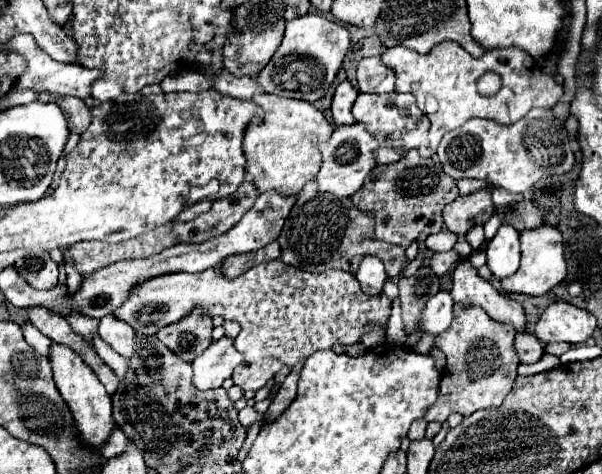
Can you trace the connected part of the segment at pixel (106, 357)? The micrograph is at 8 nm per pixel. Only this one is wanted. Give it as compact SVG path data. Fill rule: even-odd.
M93 335L93 347L97 351L97 355L111 367L115 369L115 373L119 375L119 379L123 379L123 373L127 369L127 359L125 357L119 357L99 335Z

